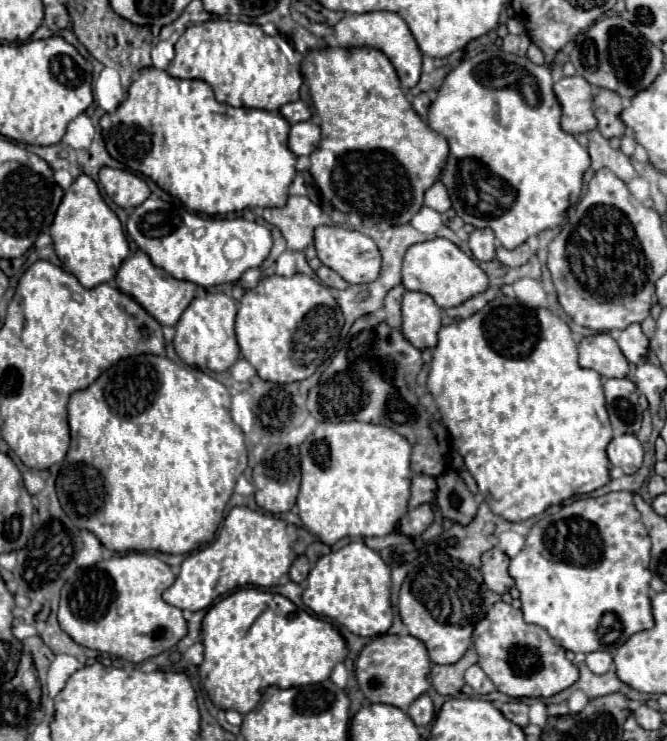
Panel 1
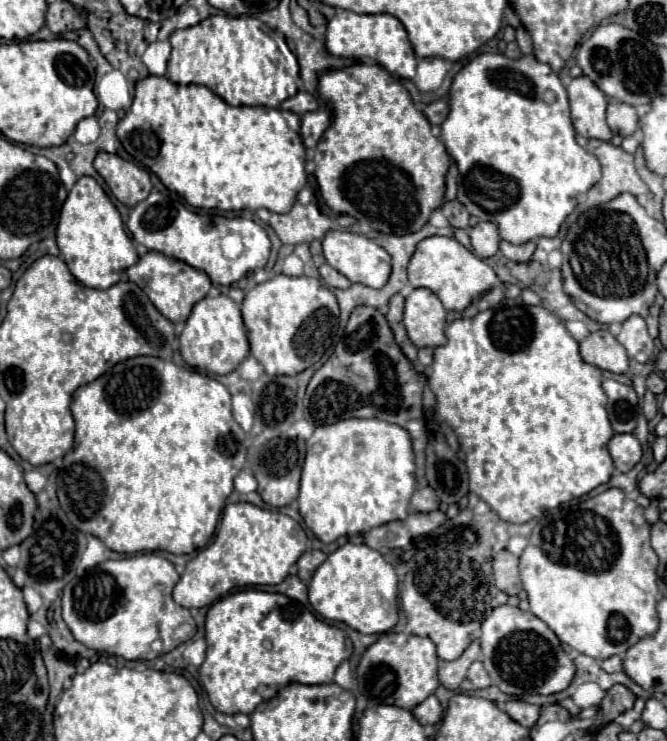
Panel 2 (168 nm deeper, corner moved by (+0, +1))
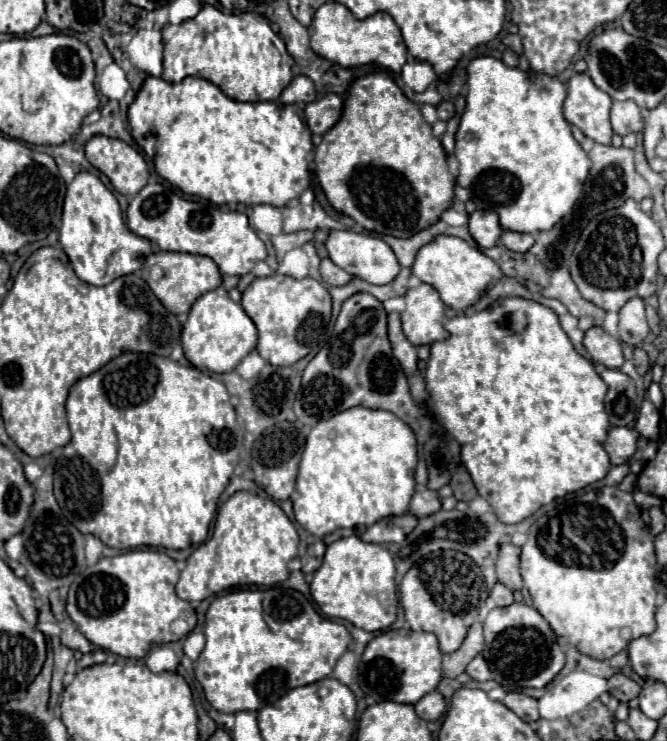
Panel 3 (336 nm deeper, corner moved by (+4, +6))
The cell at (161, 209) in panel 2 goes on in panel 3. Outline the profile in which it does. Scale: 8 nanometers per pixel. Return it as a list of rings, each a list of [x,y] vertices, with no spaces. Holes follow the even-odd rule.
[[[158,182],[146,184],[128,206],[128,228],[152,242],[162,250],[202,254],[212,258],[224,276],[244,276],[252,272],[258,260],[266,258],[266,246],[250,228],[248,216],[242,212],[224,212],[212,204],[190,200],[174,194]]]

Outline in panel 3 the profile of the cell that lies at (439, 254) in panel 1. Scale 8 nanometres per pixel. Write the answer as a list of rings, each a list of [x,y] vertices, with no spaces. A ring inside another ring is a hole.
[[[436,236],[434,242],[420,248],[412,266],[412,274],[418,276],[422,282],[434,286],[440,292],[442,302],[458,312],[474,306],[486,292],[488,284],[492,286],[504,276],[500,266],[492,258],[488,258],[480,248],[470,246],[458,236]]]

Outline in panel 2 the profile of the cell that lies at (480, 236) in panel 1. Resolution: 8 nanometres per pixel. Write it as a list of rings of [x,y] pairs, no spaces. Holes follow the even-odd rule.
[[[478,223],[472,231],[470,231],[470,241],[474,247],[474,253],[480,259],[488,259],[492,255],[498,253],[498,245],[500,245],[500,235],[494,223]]]

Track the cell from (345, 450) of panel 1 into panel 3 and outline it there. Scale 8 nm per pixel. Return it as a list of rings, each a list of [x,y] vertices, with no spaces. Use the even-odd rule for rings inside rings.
[[[364,406],[348,408],[336,416],[318,422],[306,438],[300,460],[296,490],[290,497],[295,521],[312,536],[324,538],[336,528],[354,528],[358,524],[372,526],[386,516],[402,516],[408,510],[414,492],[414,472],[418,464],[416,436],[408,424],[388,410],[372,410]]]

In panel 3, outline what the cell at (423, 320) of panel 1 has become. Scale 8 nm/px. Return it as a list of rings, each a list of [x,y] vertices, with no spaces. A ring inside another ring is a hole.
[[[420,284],[404,294],[406,310],[402,314],[402,328],[414,346],[446,340],[444,304],[430,284]]]

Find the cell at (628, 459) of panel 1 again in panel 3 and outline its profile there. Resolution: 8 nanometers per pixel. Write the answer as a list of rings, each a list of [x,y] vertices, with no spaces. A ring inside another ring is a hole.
[[[610,428],[608,438],[604,442],[610,462],[614,466],[626,464],[628,458],[636,452],[636,440],[638,440],[638,432],[632,428]]]

